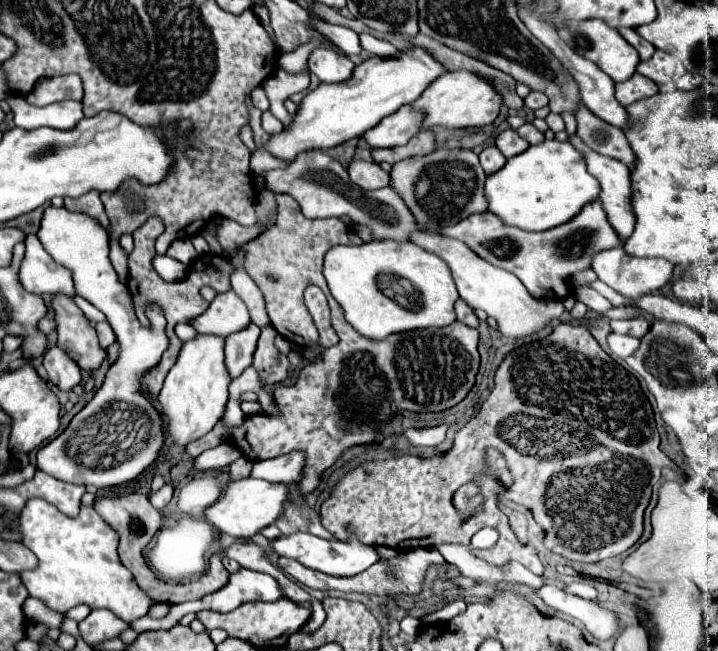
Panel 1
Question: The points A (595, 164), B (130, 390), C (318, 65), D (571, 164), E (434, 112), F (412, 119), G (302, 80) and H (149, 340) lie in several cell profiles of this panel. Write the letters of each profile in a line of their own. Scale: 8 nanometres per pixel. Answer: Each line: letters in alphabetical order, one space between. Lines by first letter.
A
B H
C
D
E
F
G

